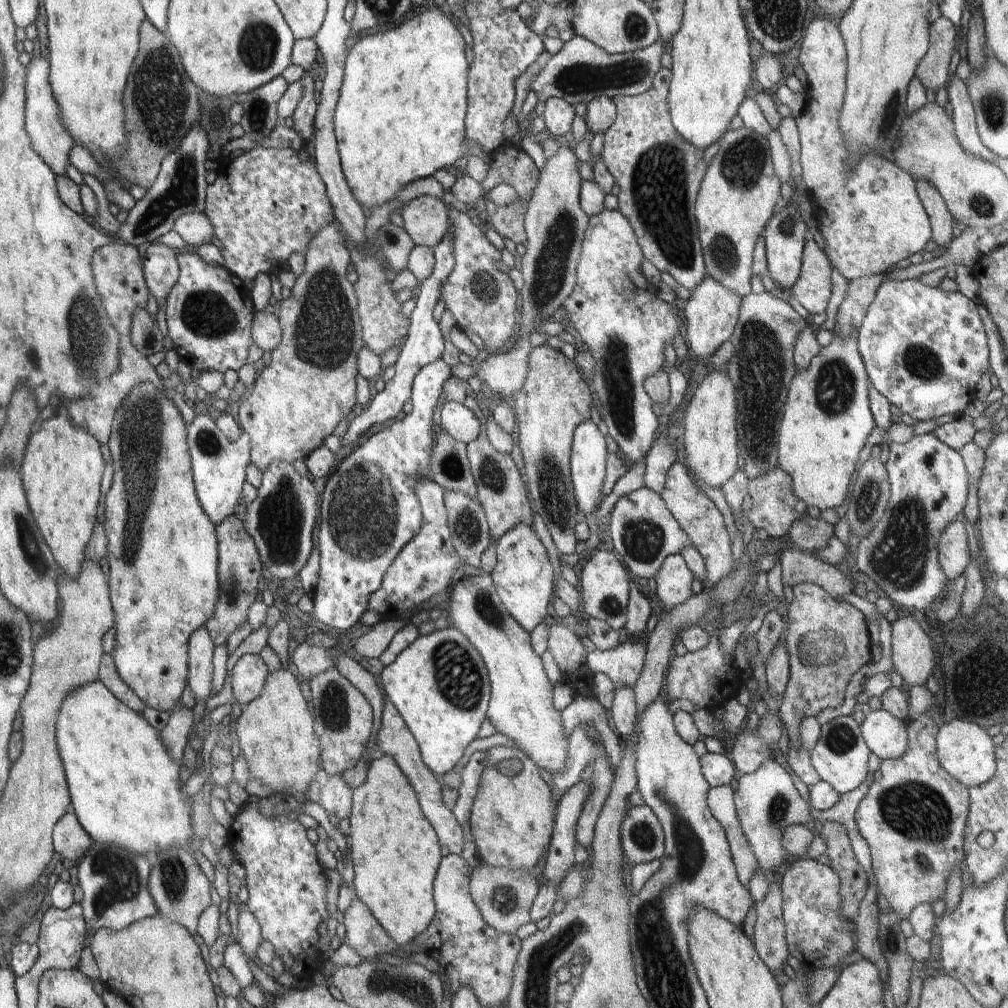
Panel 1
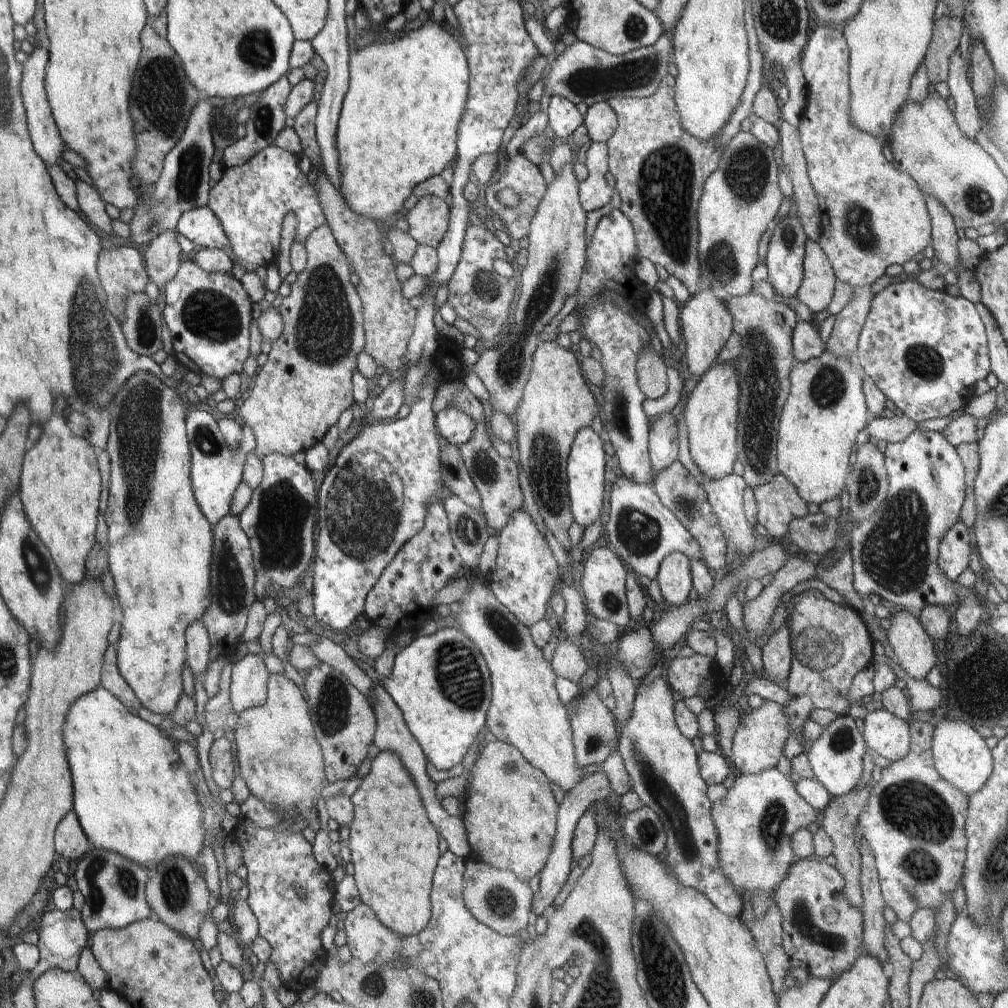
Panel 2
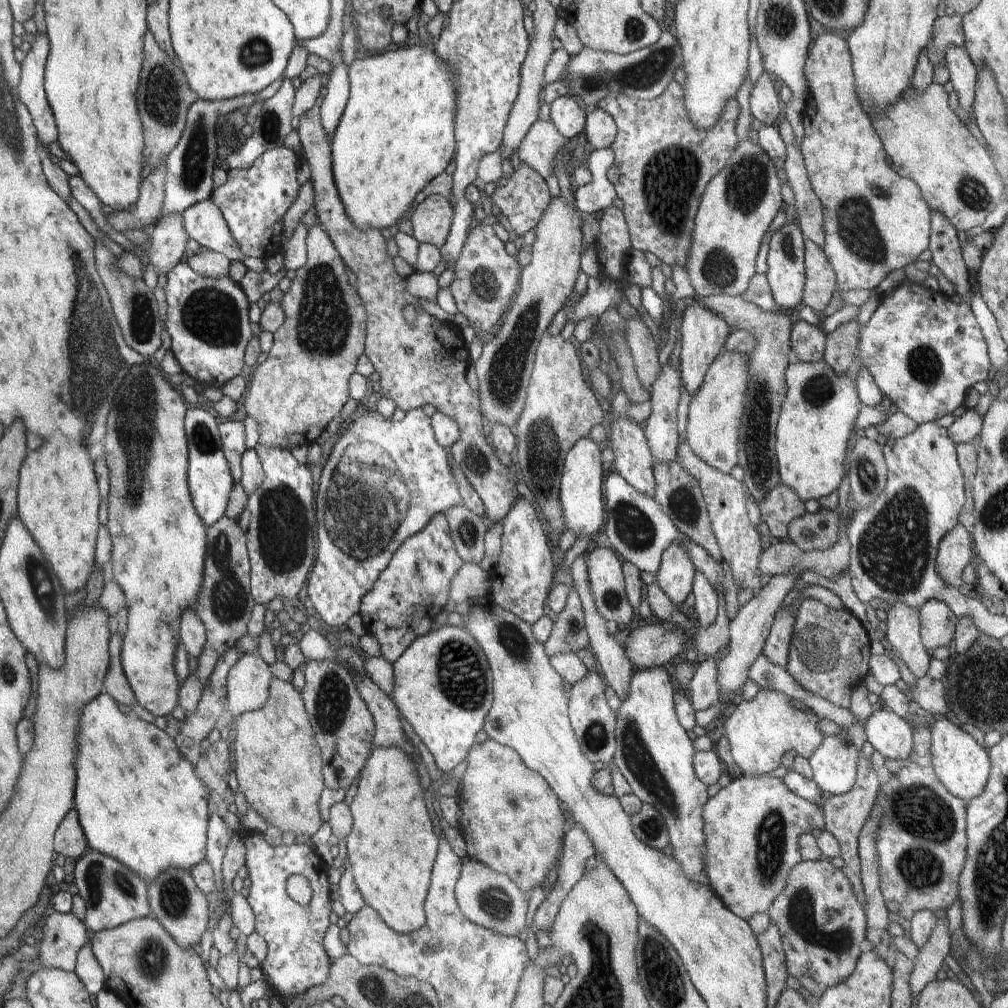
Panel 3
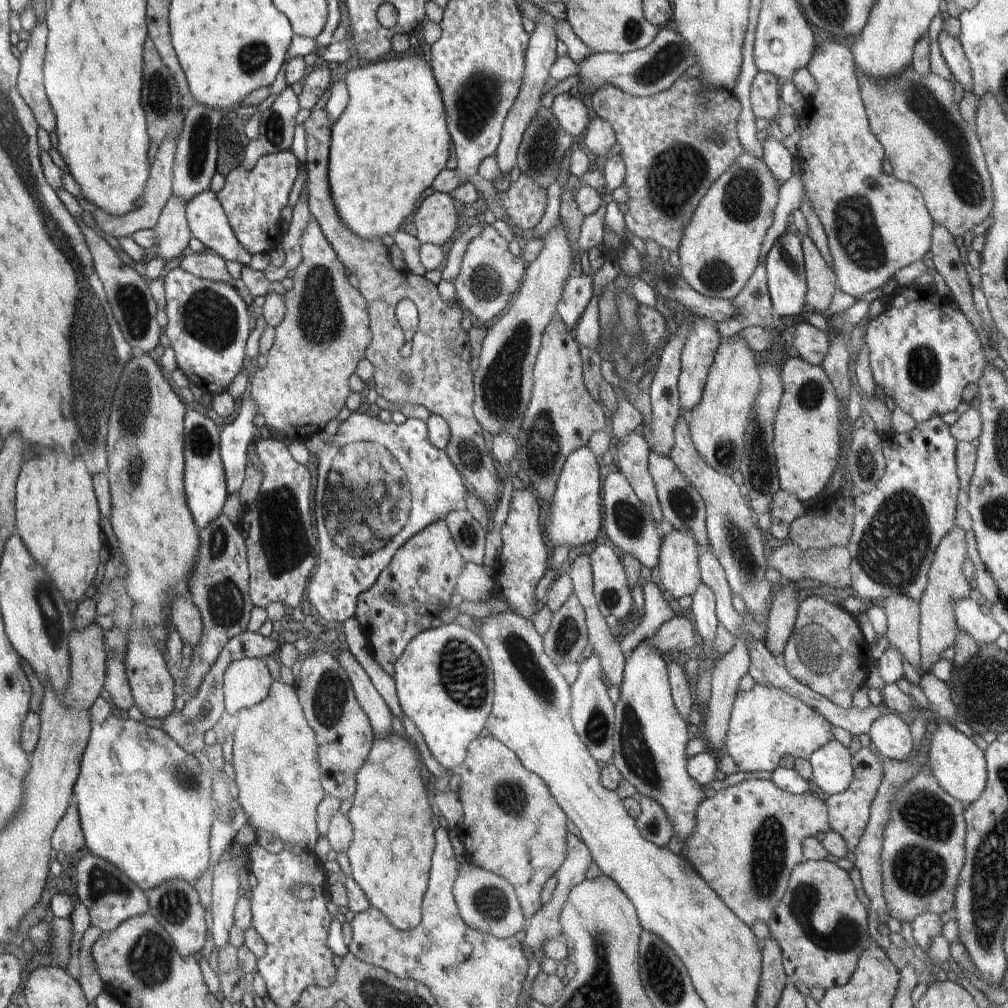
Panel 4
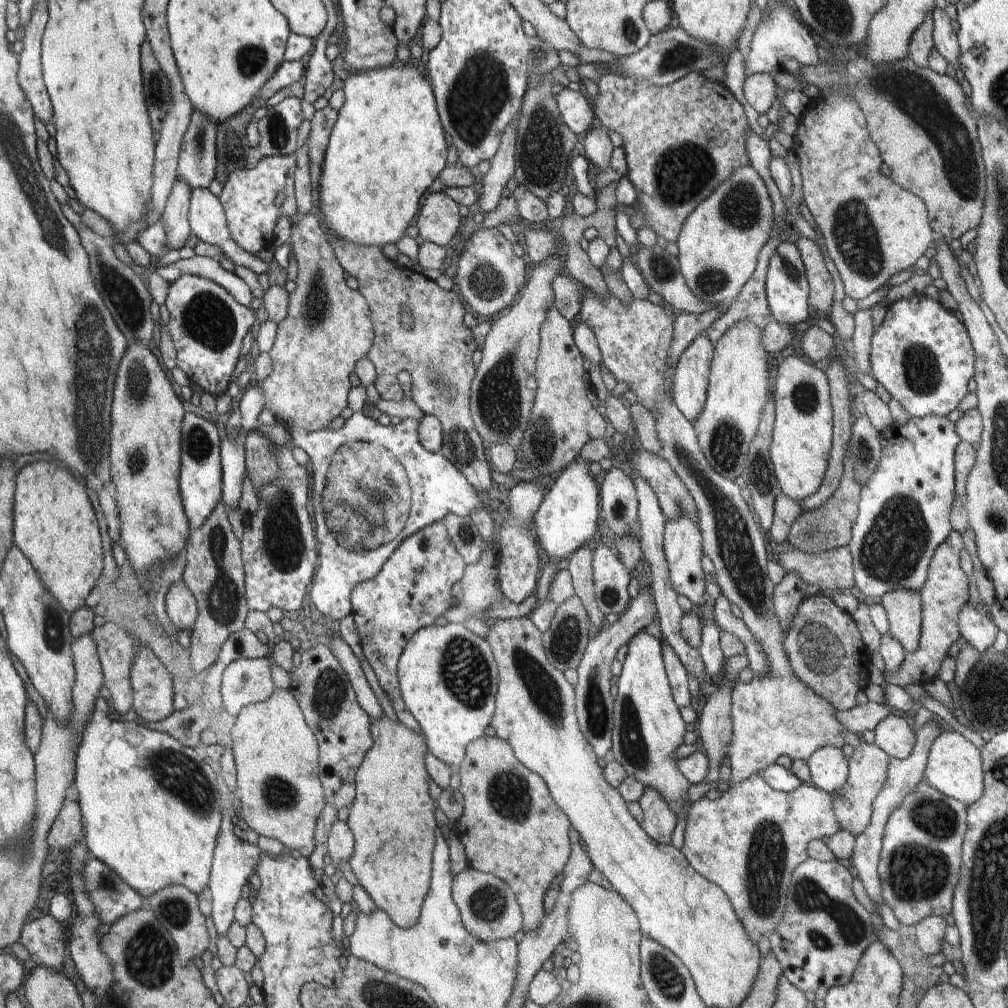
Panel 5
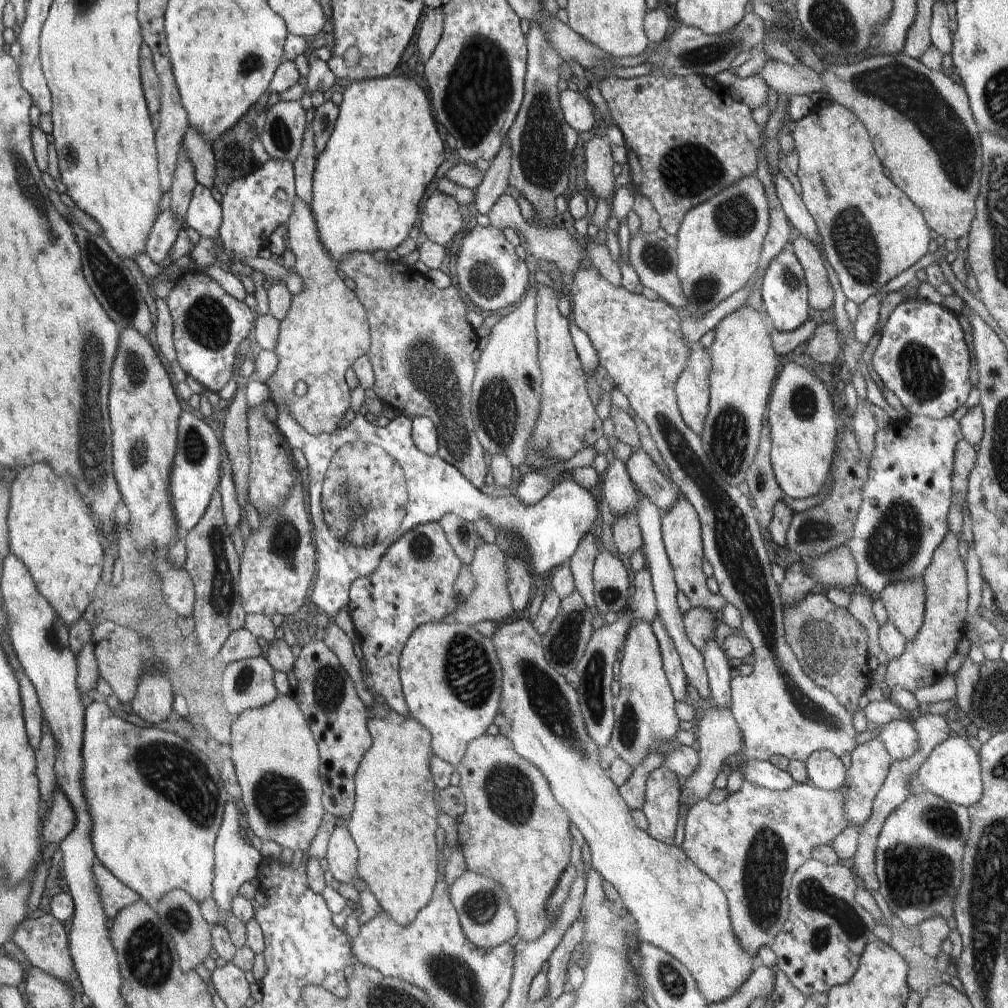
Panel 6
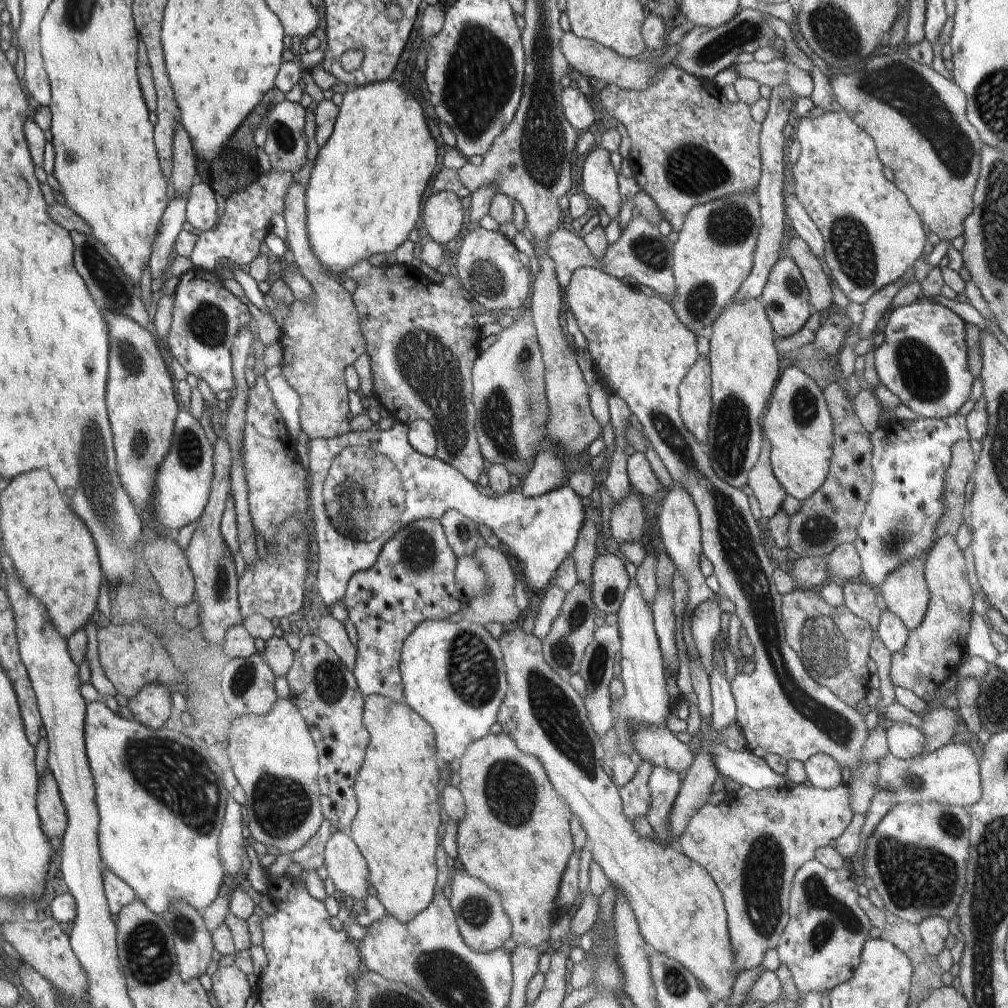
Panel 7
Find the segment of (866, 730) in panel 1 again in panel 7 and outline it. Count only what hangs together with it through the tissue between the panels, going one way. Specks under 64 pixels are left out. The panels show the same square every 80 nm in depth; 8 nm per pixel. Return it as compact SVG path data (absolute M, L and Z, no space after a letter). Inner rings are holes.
M906 723L888 724L887 741L889 752L903 761L924 754L927 738L916 727Z

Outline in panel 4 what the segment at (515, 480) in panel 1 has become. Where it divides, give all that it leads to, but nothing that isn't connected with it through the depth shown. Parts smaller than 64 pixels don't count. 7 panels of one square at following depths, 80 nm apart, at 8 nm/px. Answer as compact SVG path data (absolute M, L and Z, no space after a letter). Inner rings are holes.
M313 108L310 117L304 122L307 140L305 170L307 171L309 211L320 225L326 240L334 249L338 260L358 278L358 290L366 299L369 312L369 325L372 335L365 350L365 358L374 367L377 383L375 394L390 402L409 402L422 404L432 415L444 418L449 426L451 437L445 448L455 469L478 492L486 505L497 505L502 496L503 475L492 455L486 449L482 437L483 428L476 420L472 410L475 399L473 371L470 369L472 349L468 331L460 325L466 313L458 302L446 303L438 293L437 285L409 270L398 271L391 261L389 250L382 240L368 241L356 236L338 218L331 199L328 182L329 148L331 143L331 120L324 109ZM400 300L412 300L418 309L418 328L412 338L412 353L407 358L400 355L404 333L396 319L396 304ZM400 374L408 374L412 381L402 380Z

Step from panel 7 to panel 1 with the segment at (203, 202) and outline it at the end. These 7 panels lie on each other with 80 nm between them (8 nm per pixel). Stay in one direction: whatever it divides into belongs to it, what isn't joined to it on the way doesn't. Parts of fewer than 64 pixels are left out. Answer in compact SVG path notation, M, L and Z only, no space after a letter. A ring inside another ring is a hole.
M186 213L176 219L174 228L190 246L210 244L214 240L215 230L206 213Z

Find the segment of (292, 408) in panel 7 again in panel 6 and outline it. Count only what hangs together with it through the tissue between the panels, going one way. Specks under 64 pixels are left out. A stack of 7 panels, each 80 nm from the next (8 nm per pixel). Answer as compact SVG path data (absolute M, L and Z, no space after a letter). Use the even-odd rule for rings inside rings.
M280 403L275 406L278 411L275 423L284 440L290 448L300 448L308 463L308 513L318 567L311 601L331 619L339 610L347 611L349 586L357 578L372 574L388 547L419 524L439 521L450 513L473 523L478 519L489 520L495 530L510 532L522 540L530 554L532 574L545 581L553 570L568 562L582 537L592 531L592 524L598 516L599 506L592 493L572 479L555 484L542 500L532 506L525 505L515 494L489 497L438 454L427 455L418 450L411 439L412 421L402 414L397 414L386 427L379 427L370 417L357 414L352 422L345 423L333 433L311 435Z

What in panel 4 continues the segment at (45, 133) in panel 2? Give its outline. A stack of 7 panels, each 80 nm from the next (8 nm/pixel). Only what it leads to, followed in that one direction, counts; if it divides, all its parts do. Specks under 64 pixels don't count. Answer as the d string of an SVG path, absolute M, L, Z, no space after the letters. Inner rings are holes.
M38 21L30 33L27 48L19 58L17 89L40 128L50 133L55 130L56 119L43 83L47 32L46 21Z

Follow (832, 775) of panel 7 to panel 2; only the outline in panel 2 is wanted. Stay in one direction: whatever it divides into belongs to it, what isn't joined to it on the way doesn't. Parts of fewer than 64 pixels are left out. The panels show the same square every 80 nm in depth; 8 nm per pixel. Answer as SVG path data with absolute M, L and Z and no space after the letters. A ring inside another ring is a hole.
M834 715L827 723L824 732L812 743L807 757L810 766L832 797L848 794L853 791L864 774L862 759L867 744L856 729L854 719L848 715Z

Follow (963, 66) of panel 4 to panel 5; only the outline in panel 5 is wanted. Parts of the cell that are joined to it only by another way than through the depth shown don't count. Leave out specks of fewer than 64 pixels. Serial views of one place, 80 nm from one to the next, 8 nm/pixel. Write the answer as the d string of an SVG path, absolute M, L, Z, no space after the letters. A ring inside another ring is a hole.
M935 8L933 10L932 38L934 48L942 54L948 64L959 68L959 42L957 33L950 26L951 18L945 9Z

